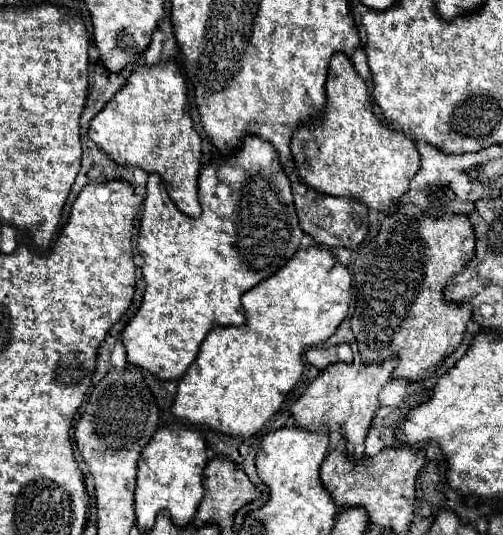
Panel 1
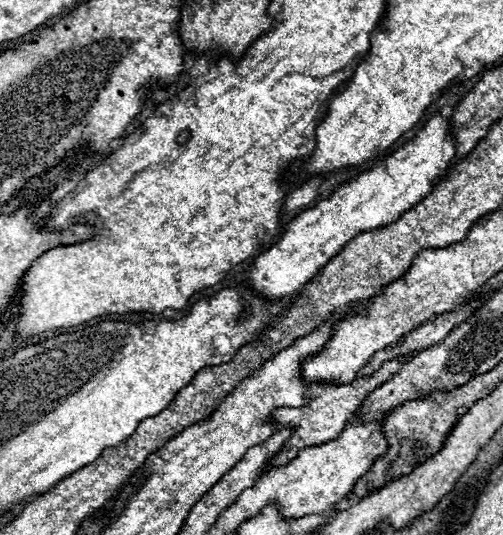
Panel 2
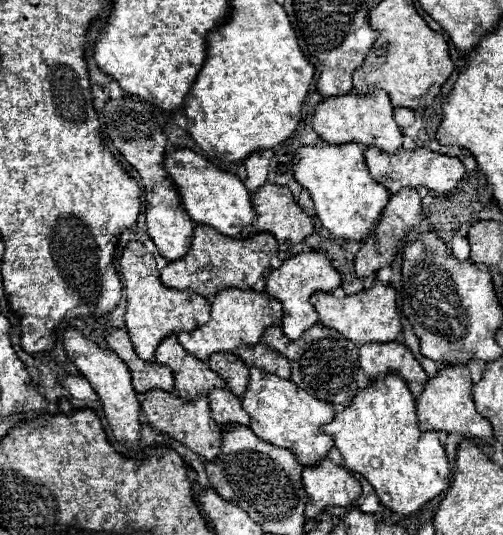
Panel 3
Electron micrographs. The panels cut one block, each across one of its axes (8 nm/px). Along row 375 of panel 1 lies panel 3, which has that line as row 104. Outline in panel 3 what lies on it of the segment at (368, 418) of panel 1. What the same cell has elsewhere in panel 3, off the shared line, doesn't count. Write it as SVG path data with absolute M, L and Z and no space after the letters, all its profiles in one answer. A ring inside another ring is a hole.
M374 90L370 96L360 94L344 94L336 98L326 98L318 104L316 114L312 118L312 126L316 134L326 140L328 144L364 144L376 146L386 154L394 154L402 148L402 132L400 126L394 122L392 104L384 90Z

